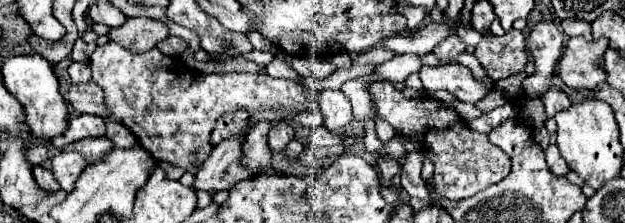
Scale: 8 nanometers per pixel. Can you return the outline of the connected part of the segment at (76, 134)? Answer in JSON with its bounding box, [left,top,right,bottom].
[52,114,104,150]

